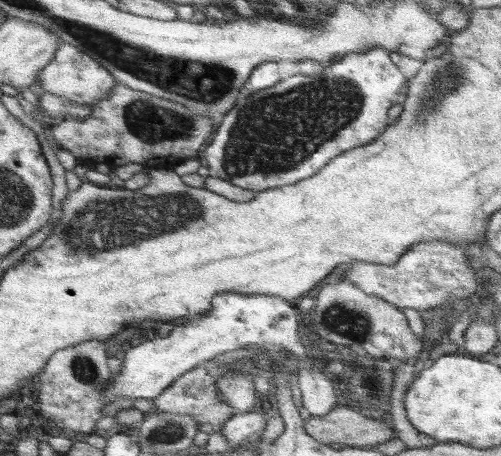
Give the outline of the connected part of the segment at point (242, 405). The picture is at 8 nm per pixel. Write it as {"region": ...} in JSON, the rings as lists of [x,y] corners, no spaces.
{"region":[[[245,371],[227,372],[221,380],[217,381],[218,393],[222,401],[233,406],[233,411],[250,411],[255,405],[255,387],[252,375]]]}

